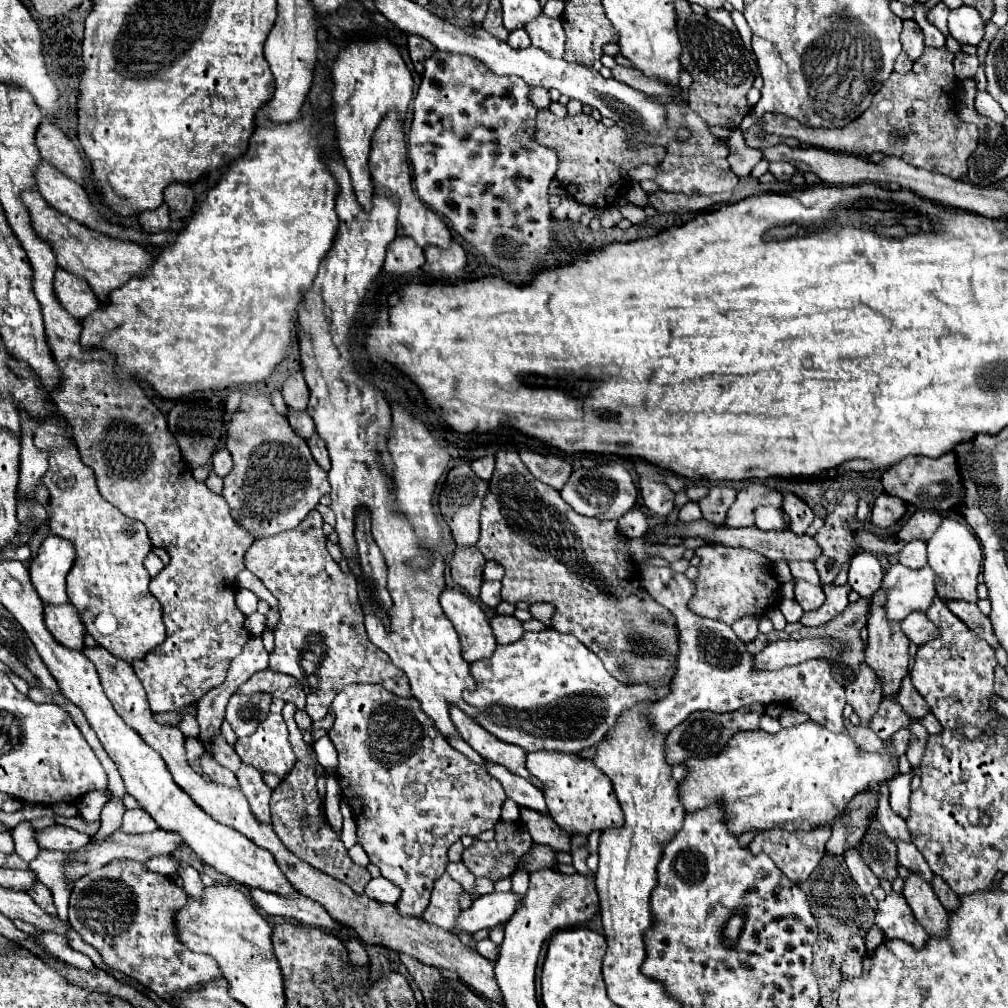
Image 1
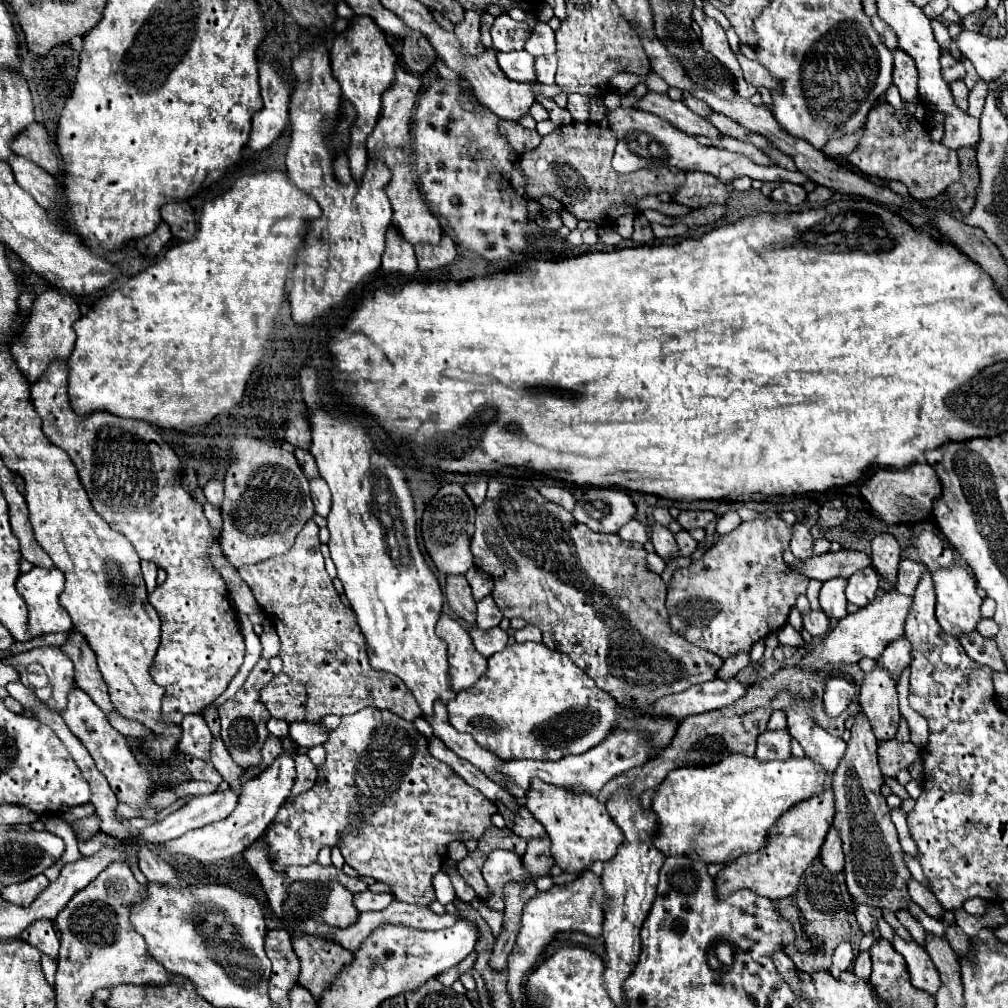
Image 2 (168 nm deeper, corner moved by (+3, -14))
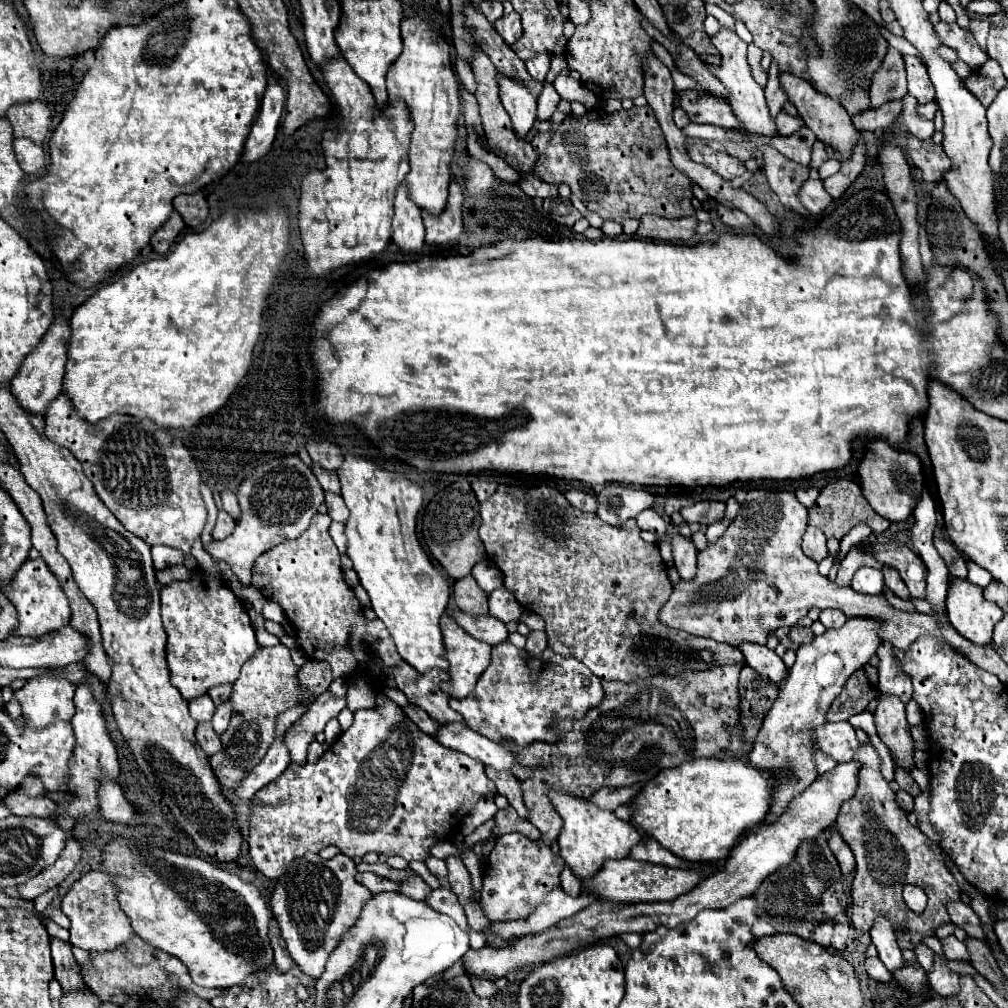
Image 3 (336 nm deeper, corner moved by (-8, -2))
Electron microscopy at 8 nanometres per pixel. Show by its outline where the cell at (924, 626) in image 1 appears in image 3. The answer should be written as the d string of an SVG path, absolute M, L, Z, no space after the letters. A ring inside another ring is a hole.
M883 642L883 646L879 646L877 650L877 656L881 660L879 662L879 690L887 694L895 694L907 704L911 700L913 688L907 674L903 674L901 662L893 654L893 646L889 642Z

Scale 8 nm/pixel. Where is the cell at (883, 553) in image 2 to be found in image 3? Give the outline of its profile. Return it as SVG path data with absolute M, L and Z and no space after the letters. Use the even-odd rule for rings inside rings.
M883 566L883 576L885 576L885 586L889 588L889 590L893 590L899 598L903 598L903 600L907 600L909 598L909 590L907 590L907 586L905 586L905 582L899 578L899 572L895 572L895 568L893 566Z

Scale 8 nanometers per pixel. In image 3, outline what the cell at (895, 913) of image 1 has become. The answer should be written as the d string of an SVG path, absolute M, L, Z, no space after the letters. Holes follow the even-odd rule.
M939 954L933 956L933 970L927 974L927 978L929 978L931 988L939 996L951 996L951 994L959 992L959 976L955 972L951 972L947 962Z

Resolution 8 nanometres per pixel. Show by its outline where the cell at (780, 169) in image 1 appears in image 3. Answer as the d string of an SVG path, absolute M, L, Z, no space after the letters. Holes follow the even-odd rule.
M807 180L803 182L803 186L799 188L799 202L811 212L811 214L819 214L823 212L823 208L831 202L831 196L825 192L823 182L821 180Z

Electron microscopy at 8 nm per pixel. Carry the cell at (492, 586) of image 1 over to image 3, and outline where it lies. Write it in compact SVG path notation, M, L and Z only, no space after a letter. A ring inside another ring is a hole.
M497 588L488 595L488 613L493 618L499 618L501 622L519 620L523 606L507 592L507 588Z

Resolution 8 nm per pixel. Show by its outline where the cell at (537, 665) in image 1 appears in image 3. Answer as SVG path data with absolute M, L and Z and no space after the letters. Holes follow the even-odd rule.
M509 640L493 646L491 664L477 680L475 690L467 698L451 698L451 708L469 722L469 728L503 744L511 740L517 746L529 746L533 742L553 744L559 732L553 728L553 720L579 720L587 716L587 710L603 702L605 690L601 678L591 674L577 658L563 658L547 646L539 656L531 656L525 648L513 646Z

